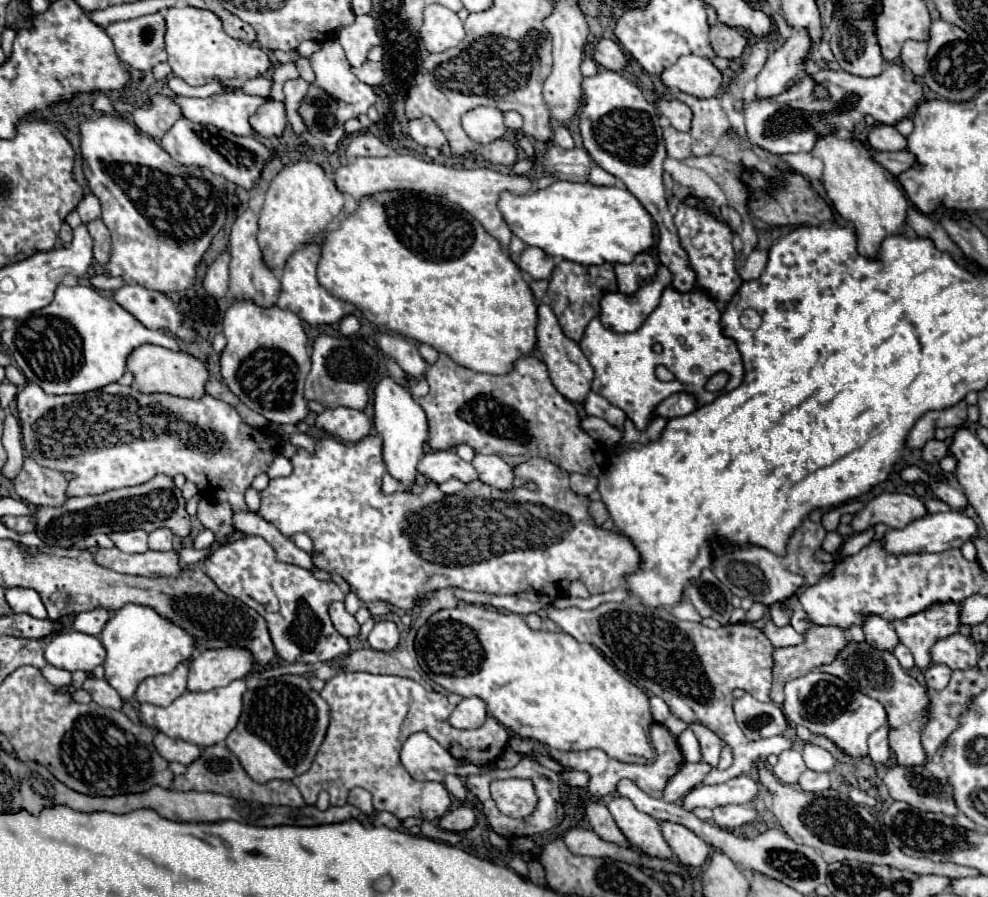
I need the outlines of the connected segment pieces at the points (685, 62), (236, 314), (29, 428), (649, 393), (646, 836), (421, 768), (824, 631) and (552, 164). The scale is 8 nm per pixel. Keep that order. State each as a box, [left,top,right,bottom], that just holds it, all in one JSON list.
[[661,57,721,97],[221,301,311,423],[16,382,281,511],[579,287,743,429],[607,797,673,859],[401,733,487,783],[771,625,845,705],[543,145,591,183]]

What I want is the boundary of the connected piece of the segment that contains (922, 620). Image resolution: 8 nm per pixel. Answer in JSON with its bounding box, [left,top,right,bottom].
[891,601,961,669]

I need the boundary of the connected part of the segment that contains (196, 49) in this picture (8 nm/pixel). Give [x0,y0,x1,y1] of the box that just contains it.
[165,7,271,87]

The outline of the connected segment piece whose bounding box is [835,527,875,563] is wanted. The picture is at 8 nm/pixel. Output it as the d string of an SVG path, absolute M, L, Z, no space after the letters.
M869 527L867 531L863 531L863 533L855 533L853 537L849 537L849 539L843 543L843 547L841 547L841 551L839 551L835 563L841 563L845 557L859 553L863 547L867 547L867 545L873 541L873 535L875 535L875 529Z

